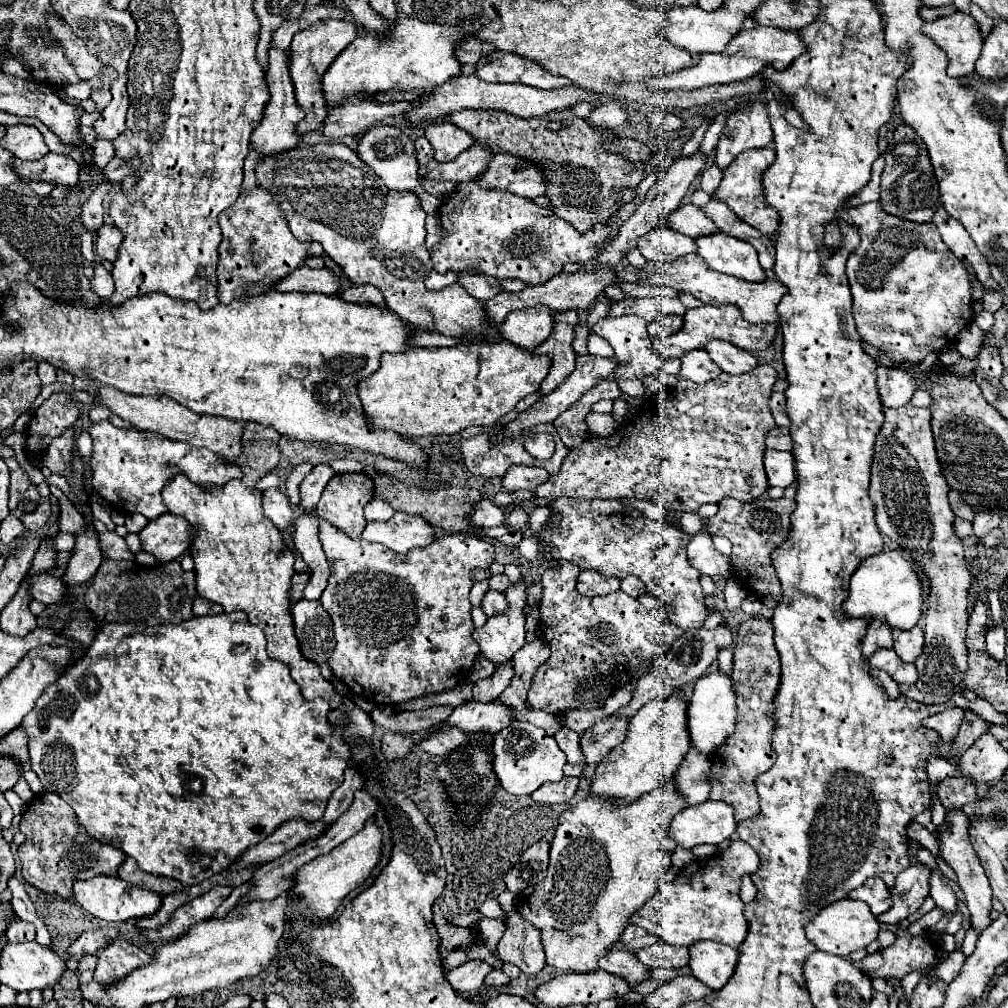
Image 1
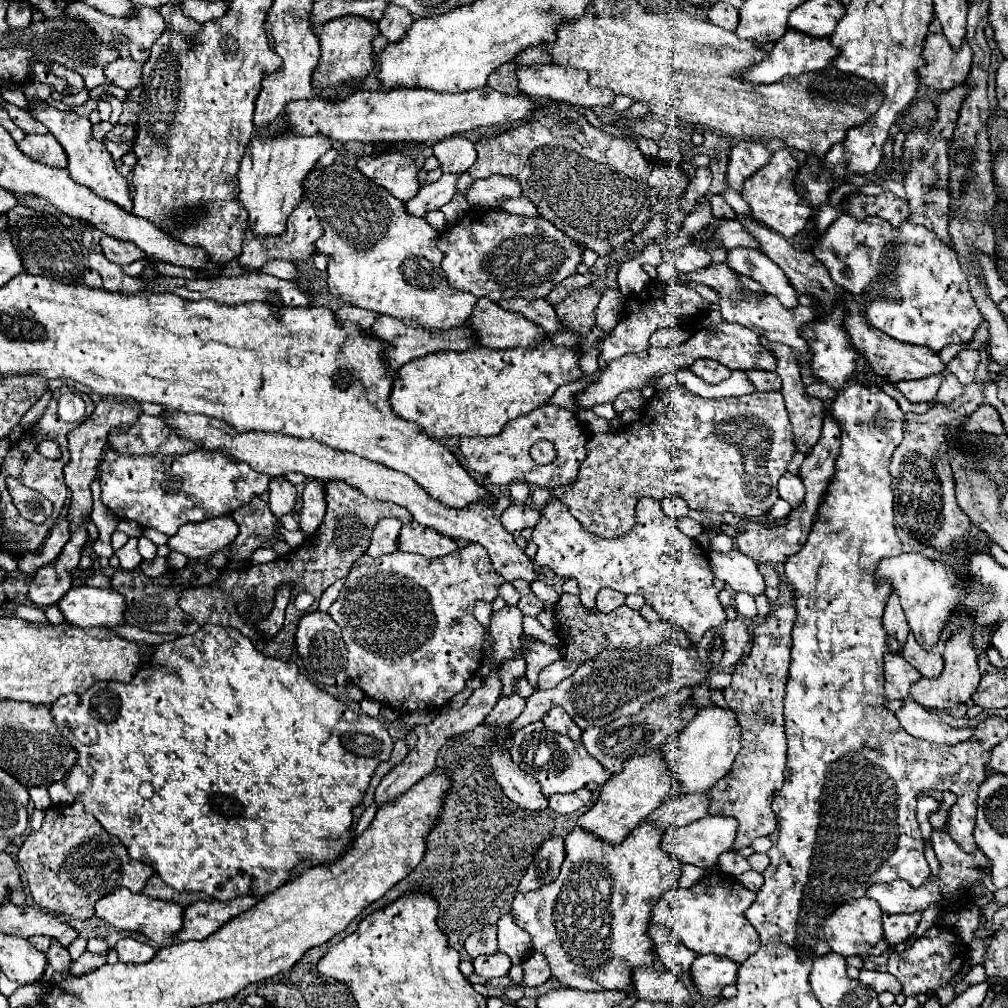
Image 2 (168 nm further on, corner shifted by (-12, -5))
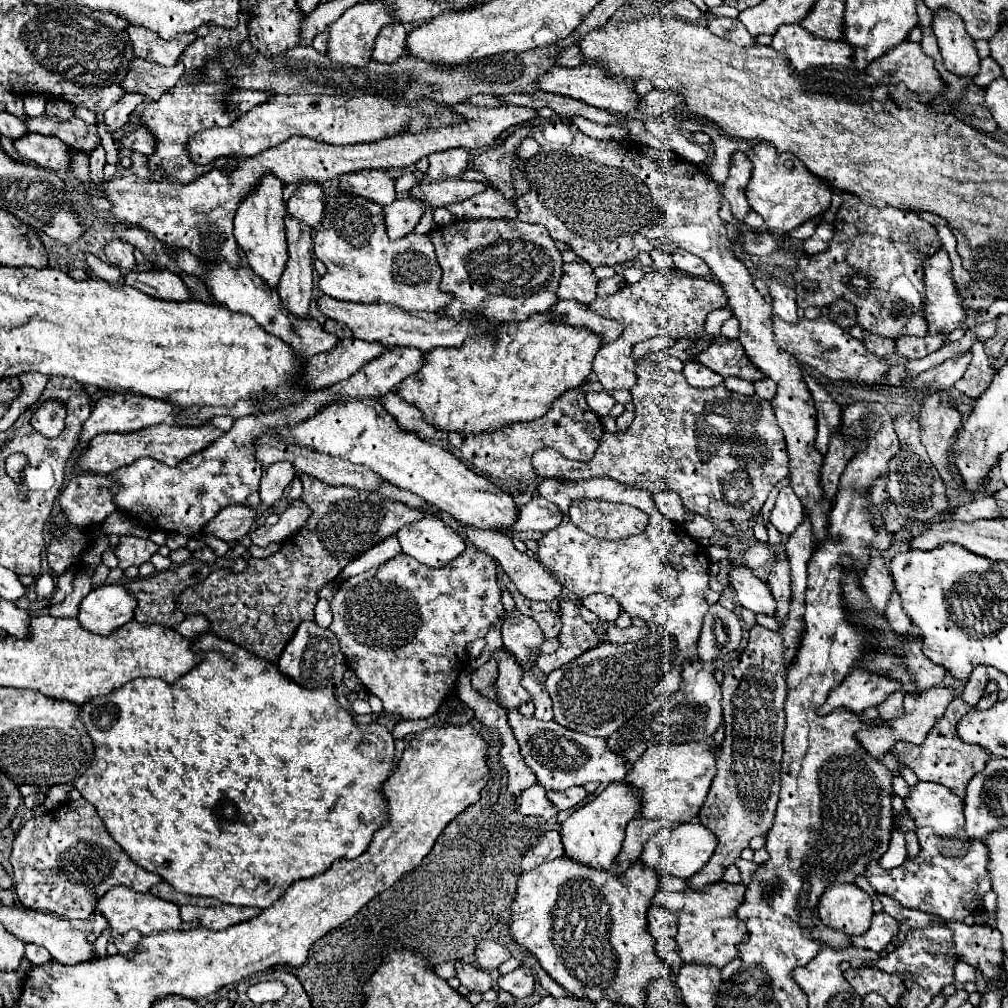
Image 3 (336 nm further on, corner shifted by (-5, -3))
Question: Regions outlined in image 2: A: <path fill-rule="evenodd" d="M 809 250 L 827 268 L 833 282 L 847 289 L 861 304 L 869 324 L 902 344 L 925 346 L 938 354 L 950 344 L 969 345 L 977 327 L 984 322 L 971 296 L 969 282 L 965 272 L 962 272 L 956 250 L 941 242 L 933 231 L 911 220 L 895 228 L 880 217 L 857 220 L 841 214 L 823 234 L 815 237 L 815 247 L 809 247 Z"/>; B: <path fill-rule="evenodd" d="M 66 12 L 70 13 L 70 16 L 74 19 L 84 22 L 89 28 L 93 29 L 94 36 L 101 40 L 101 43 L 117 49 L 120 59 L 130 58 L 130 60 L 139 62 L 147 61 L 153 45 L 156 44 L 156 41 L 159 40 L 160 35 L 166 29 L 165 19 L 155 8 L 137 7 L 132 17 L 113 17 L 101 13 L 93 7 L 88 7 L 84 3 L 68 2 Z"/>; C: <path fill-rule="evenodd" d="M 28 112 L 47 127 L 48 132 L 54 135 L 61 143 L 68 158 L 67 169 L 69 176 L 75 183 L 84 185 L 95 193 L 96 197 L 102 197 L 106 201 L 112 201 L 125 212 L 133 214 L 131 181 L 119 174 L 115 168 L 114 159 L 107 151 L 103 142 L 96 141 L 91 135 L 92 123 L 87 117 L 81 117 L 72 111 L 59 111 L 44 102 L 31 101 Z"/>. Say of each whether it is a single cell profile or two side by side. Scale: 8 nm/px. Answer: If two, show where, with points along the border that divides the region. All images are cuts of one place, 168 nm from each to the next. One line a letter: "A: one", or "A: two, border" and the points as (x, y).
A: one
B: one
C: one

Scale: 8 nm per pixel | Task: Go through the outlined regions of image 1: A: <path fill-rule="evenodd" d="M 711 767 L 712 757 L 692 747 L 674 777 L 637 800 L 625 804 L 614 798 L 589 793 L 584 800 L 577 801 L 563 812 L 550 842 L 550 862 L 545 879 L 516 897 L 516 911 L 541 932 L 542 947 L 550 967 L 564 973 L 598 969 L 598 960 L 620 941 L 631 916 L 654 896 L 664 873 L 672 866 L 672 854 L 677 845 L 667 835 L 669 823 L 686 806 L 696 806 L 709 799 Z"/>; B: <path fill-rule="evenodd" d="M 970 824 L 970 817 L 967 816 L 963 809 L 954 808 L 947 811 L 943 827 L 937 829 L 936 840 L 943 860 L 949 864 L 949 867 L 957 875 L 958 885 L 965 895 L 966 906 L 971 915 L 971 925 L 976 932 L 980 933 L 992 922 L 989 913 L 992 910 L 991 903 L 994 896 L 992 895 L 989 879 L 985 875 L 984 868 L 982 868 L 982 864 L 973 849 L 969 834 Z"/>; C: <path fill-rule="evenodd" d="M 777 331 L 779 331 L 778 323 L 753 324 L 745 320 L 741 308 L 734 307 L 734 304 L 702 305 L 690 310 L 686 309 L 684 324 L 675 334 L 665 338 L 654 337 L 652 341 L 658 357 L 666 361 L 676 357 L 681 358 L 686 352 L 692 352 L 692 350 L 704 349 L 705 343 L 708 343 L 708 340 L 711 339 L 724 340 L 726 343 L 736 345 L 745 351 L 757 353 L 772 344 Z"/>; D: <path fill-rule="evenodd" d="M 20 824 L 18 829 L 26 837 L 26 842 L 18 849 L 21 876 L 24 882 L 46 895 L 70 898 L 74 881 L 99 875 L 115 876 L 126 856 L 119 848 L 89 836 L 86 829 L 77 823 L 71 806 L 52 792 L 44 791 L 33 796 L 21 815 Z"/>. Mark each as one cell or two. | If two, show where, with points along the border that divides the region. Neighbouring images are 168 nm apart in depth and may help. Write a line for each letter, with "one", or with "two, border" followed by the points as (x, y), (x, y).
A: two, border (674, 777), (673, 780), (677, 792), (687, 805)
B: one
C: one
D: one

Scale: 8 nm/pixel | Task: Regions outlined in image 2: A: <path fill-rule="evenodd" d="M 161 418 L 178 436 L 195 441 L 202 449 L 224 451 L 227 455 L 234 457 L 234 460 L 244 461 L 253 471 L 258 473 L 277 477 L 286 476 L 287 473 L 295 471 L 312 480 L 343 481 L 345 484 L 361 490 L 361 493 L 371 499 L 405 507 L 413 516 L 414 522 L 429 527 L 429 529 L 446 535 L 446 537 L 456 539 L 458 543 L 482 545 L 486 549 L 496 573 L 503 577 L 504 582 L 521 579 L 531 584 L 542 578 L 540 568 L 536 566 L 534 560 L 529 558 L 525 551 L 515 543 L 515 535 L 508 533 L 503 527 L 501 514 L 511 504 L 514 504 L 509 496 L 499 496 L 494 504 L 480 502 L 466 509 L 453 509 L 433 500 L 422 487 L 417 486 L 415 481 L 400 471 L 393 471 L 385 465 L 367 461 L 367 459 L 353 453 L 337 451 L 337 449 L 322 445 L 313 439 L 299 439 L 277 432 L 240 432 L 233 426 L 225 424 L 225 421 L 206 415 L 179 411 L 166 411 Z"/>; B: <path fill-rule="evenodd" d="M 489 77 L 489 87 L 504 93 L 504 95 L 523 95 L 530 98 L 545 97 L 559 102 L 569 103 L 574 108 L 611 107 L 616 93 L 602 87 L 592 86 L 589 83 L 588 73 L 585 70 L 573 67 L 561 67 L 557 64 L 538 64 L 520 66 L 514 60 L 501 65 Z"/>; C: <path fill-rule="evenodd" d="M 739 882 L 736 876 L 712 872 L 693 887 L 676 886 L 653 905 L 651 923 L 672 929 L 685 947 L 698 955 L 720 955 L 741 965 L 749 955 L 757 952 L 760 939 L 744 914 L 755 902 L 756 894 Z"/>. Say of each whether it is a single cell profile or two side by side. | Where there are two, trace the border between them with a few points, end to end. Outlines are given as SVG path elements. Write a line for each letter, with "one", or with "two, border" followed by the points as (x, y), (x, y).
A: one
B: two, border (520, 66), (516, 70), (517, 87), (526, 95)
C: one

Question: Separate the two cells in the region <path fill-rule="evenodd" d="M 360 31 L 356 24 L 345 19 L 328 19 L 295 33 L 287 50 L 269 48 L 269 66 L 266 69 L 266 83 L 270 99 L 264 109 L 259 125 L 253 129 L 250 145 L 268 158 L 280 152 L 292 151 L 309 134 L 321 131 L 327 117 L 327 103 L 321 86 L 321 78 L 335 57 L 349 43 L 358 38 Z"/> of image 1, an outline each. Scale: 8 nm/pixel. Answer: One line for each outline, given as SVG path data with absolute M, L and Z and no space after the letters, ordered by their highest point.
M328 19L316 22L313 26L293 36L291 45L286 51L297 103L305 112L303 120L296 125L296 133L302 139L313 132L321 131L327 117L327 103L321 86L321 78L335 57L355 38L358 38L359 33L358 27L353 22L347 22L345 19Z
M269 48L269 66L266 69L266 83L270 99L264 109L259 125L253 129L250 145L260 152L260 157L268 158L280 152L292 151L302 143L302 138L296 133L296 125L303 120L305 112L299 107L294 86L290 77L288 52L277 48Z

